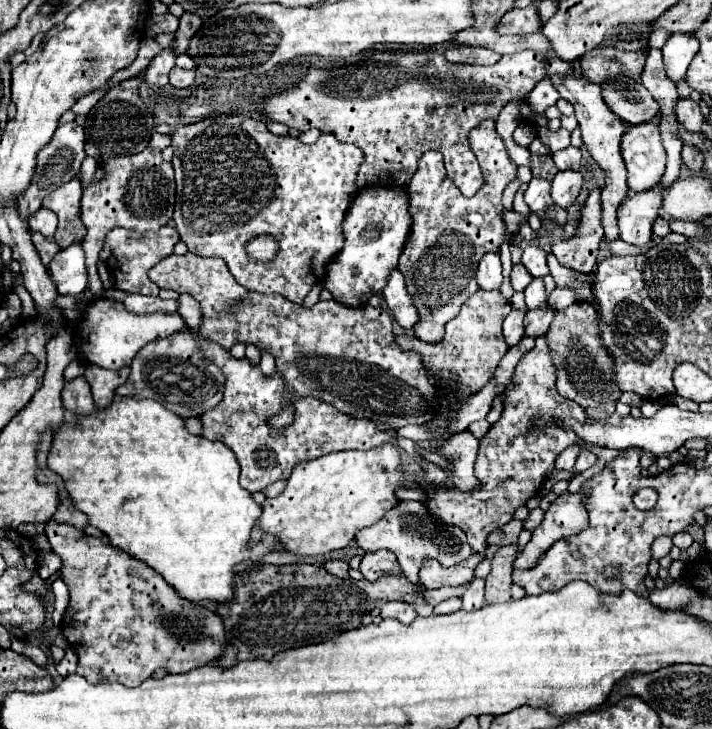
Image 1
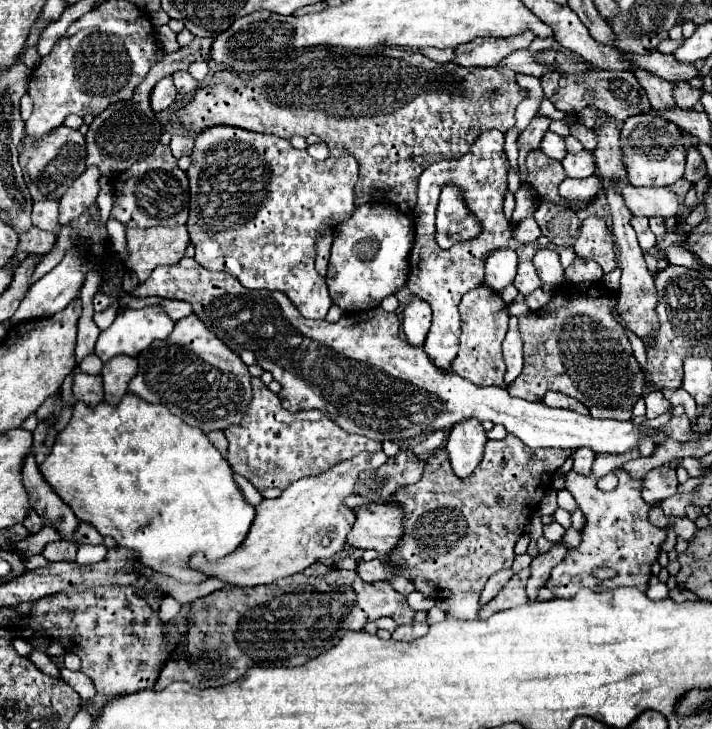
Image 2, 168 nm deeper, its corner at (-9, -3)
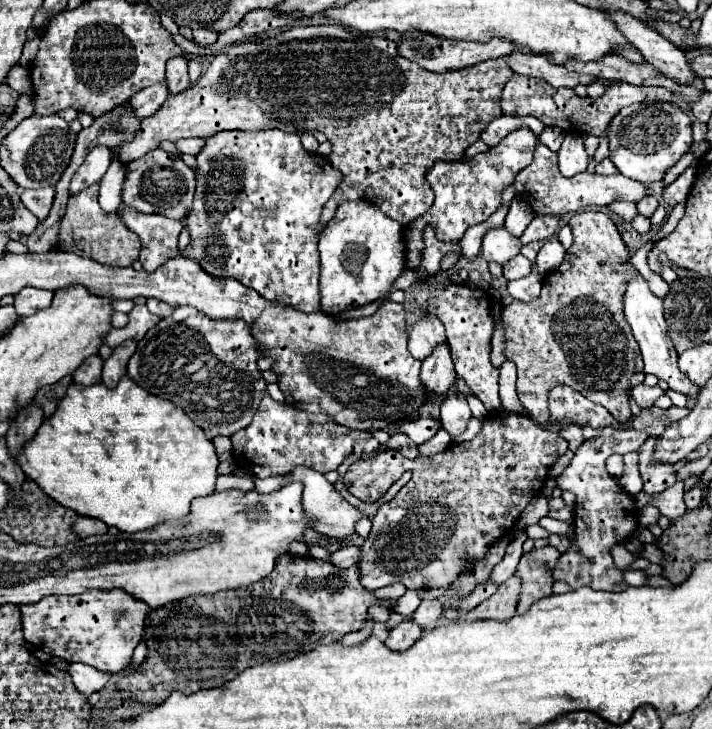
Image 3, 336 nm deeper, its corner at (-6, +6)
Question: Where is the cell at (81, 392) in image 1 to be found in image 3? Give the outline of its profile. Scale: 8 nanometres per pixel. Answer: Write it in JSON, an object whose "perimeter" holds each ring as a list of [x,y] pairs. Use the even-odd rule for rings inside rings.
{"perimeter":[[[92,356],[92,358],[86,358],[82,362],[82,366],[74,372],[74,382],[80,384],[80,386],[92,386],[92,384],[98,384],[100,382],[100,372],[102,372],[102,360],[100,356]]]}

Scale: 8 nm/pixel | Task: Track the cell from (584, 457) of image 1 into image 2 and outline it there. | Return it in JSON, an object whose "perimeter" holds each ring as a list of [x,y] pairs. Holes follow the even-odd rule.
{"perimeter":[[[587,447],[575,449],[575,451],[573,451],[573,471],[587,475],[587,473],[591,471],[593,459],[595,459],[595,453],[593,453],[591,449],[587,449]]]}

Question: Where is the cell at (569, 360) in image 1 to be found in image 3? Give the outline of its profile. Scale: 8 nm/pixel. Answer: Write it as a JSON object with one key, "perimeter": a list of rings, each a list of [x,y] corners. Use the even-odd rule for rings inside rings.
{"perimeter":[[[586,210],[586,212],[574,214],[568,224],[570,224],[572,234],[574,234],[574,244],[572,244],[570,250],[566,252],[566,258],[564,258],[564,262],[560,264],[560,268],[544,278],[542,294],[540,294],[536,300],[532,300],[532,302],[518,302],[518,300],[514,300],[512,304],[508,304],[508,306],[502,308],[502,318],[504,318],[504,322],[506,322],[506,350],[504,350],[504,354],[506,354],[506,358],[512,360],[512,362],[516,364],[516,368],[518,368],[518,398],[520,398],[522,406],[524,406],[532,416],[538,416],[540,422],[544,422],[544,420],[548,418],[548,392],[550,392],[550,388],[556,386],[556,384],[564,384],[564,386],[570,386],[570,388],[578,390],[578,392],[584,394],[588,400],[592,400],[592,402],[596,402],[596,404],[602,404],[620,424],[624,424],[624,422],[632,416],[632,414],[630,414],[630,390],[632,390],[630,378],[634,376],[636,370],[642,370],[642,358],[640,358],[638,344],[636,344],[634,338],[630,338],[630,326],[628,326],[626,320],[622,318],[622,296],[624,296],[624,292],[626,292],[626,280],[630,278],[630,274],[634,272],[634,268],[632,268],[632,264],[626,264],[626,260],[630,258],[630,254],[628,254],[628,250],[626,250],[626,246],[624,246],[624,242],[622,242],[622,238],[620,238],[620,232],[618,232],[616,224],[610,220],[608,214],[604,214],[604,212],[594,212],[594,210]]]}

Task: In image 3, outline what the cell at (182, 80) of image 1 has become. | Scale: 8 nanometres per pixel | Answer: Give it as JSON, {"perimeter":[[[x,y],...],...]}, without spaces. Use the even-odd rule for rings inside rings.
{"perimeter":[[[176,56],[176,58],[168,60],[168,64],[166,64],[166,86],[168,86],[170,94],[178,94],[190,86],[186,62],[188,62],[188,58],[184,58],[184,56]]]}

